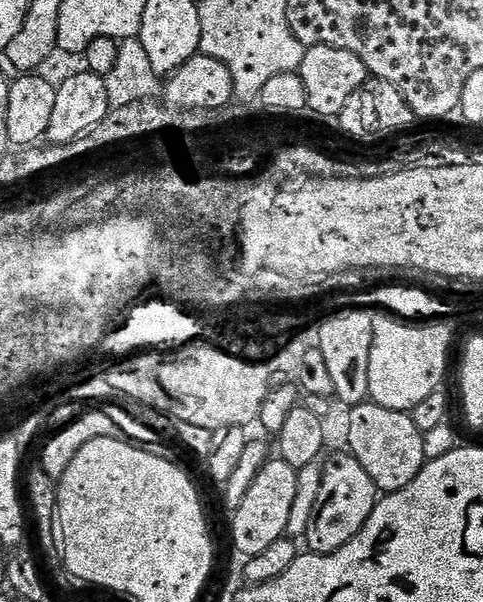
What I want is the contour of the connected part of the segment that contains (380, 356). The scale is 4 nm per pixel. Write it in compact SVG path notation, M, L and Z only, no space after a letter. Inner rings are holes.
M380 314L372 321L372 349L370 350L370 390L368 391L371 403L382 406L386 410L398 410L399 412L411 413L418 402L423 402L434 390L438 390L445 383L444 375L448 372L448 351L452 348L452 332L448 324L426 324L423 322L405 322L397 320L387 314Z

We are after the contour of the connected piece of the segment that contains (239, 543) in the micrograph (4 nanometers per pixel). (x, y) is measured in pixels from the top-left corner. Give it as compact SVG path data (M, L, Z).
M281 458L269 459L267 464L258 470L250 490L232 515L232 544L247 558L262 554L262 550L270 550L274 542L285 539L290 510L294 510L294 494L298 492L297 469Z

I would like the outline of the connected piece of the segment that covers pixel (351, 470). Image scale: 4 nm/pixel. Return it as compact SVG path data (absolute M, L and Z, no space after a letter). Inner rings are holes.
M347 450L334 453L328 461L323 461L322 467L324 477L322 486L318 486L318 498L314 506L314 514L310 518L306 543L309 553L329 556L342 546L346 546L350 538L360 533L366 518L370 518L374 510L378 490L370 474L362 470L362 462L358 462L358 458L354 458Z

